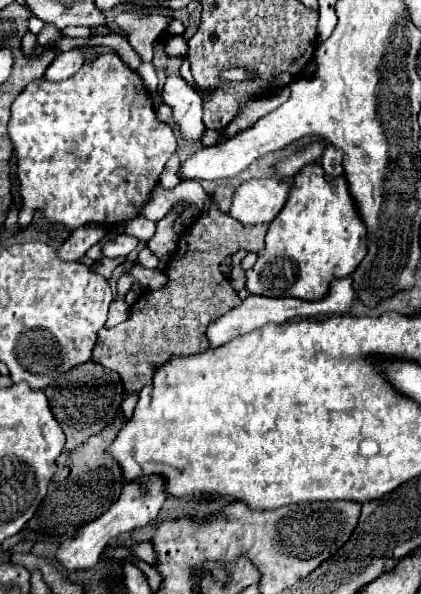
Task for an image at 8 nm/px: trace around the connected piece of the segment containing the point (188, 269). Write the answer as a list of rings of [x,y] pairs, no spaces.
[[[212,201],[208,213],[202,213],[178,239],[178,247],[172,253],[172,257],[166,263],[164,275],[168,277],[168,283],[158,291],[144,291],[142,297],[132,305],[130,317],[110,329],[98,331],[98,343],[92,353],[92,361],[100,363],[106,369],[114,369],[120,375],[120,381],[124,385],[124,393],[140,391],[144,385],[152,383],[154,371],[164,365],[172,355],[196,355],[208,349],[208,339],[204,335],[204,327],[212,323],[212,319],[218,319],[224,315],[224,311],[230,311],[232,307],[240,305],[240,297],[230,285],[230,281],[222,275],[220,263],[224,257],[232,257],[238,249],[246,251],[260,251],[264,245],[264,235],[268,227],[264,225],[240,225],[232,215],[222,213],[218,205]]]

